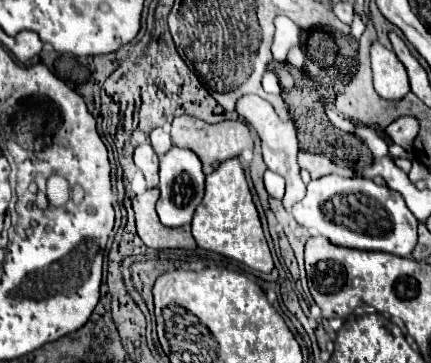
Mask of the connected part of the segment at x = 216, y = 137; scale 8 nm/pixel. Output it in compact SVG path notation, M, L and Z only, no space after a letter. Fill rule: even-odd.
M178 116L174 118L172 122L172 142L178 146L178 148L188 148L192 150L202 166L204 166L204 174L210 174L212 170L216 170L216 166L228 158L234 158L234 156L240 156L242 150L246 148L254 148L254 140L252 140L252 134L248 130L248 126L240 120L224 120L220 124L208 124L200 118L194 118L194 116Z

